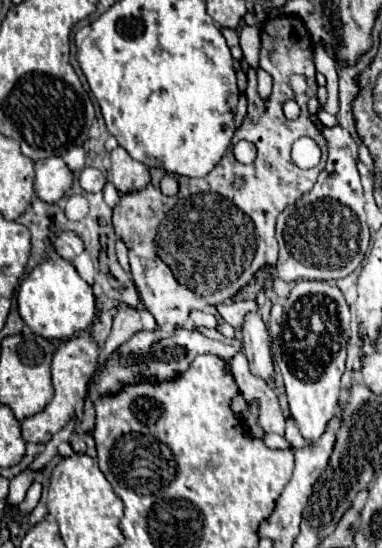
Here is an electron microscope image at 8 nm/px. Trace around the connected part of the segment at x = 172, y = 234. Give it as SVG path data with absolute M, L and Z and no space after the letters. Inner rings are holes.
M276 16L276 18L266 20L266 24L262 26L260 68L266 70L274 80L272 94L268 100L260 98L256 70L250 68L248 70L248 90L246 90L248 114L246 114L242 126L236 130L224 158L214 166L214 170L208 176L204 176L204 178L176 176L178 186L180 186L178 194L166 196L160 190L160 180L164 178L166 172L160 168L150 168L150 176L152 176L150 184L144 190L120 196L120 202L114 208L114 230L116 230L116 236L122 238L124 244L128 246L132 280L140 292L144 306L152 312L158 326L164 326L164 324L184 326L188 322L192 310L204 310L206 306L216 306L216 304L222 304L226 298L234 298L236 292L242 290L254 278L258 268L262 268L266 264L276 264L276 260L278 260L278 242L274 236L276 218L288 204L296 202L302 194L312 190L320 170L326 164L326 140L308 120L306 102L310 96L308 94L296 96L288 86L288 78L292 74L304 74L310 82L310 94L312 96L316 94L316 68L314 68L314 60L312 60L312 40L310 40L310 34L308 34L306 26L302 24L302 20L298 20L294 16L282 16L282 18ZM286 100L300 100L300 110L302 110L300 118L288 120L284 116L282 104ZM302 136L310 136L312 140L316 140L316 144L322 150L322 160L316 168L302 170L290 158L292 144ZM240 140L254 142L254 146L258 150L256 160L248 166L240 164L232 154L234 144ZM236 176L244 176L244 180L246 180L246 186L242 190L236 190L232 184Z

